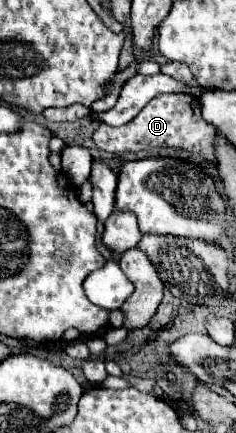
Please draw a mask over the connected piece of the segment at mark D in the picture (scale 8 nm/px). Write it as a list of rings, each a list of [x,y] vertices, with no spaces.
[[[166,93],[154,97],[130,123],[120,127],[110,127],[100,123],[100,127],[94,131],[94,143],[98,149],[122,155],[122,153],[138,153],[144,149],[156,149],[156,147],[174,147],[174,149],[188,149],[190,153],[198,155],[202,163],[218,165],[216,161],[216,129],[208,125],[200,115],[200,101],[192,95],[176,95]]]

